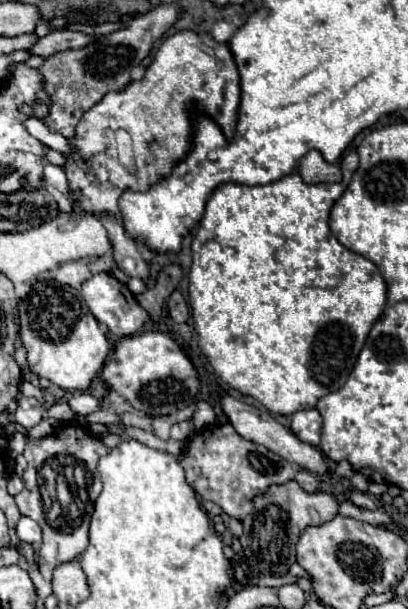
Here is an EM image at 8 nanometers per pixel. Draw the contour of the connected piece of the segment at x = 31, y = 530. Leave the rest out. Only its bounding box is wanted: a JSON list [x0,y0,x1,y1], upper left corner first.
[17,516,41,544]

